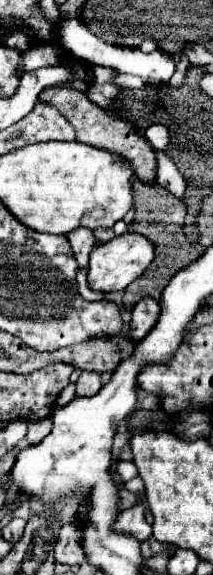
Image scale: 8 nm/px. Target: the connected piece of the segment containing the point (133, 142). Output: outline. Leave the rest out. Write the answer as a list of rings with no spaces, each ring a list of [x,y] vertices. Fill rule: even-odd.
[[[56,86],[56,88],[46,88],[40,92],[38,102],[46,102],[48,106],[54,106],[76,130],[76,140],[90,144],[90,146],[100,146],[104,150],[110,152],[118,152],[120,156],[124,156],[126,160],[130,160],[134,174],[142,180],[142,182],[154,182],[154,168],[156,168],[156,160],[154,160],[154,152],[150,148],[150,144],[142,138],[138,138],[132,132],[132,126],[116,116],[108,116],[106,112],[102,112],[96,104],[92,104],[88,100],[88,96],[80,90],[68,88],[68,86]]]

